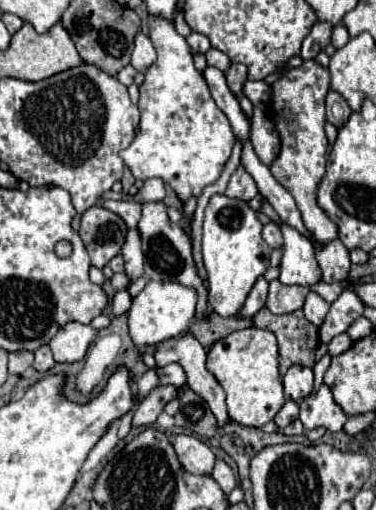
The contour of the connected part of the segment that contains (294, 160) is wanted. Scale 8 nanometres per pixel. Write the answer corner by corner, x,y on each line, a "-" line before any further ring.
315,59
303,61
301,67
285,71
273,85
273,121
279,131
281,151
271,165
271,175
295,197
303,215
305,227
313,233
315,241
329,243
337,237
335,223
317,205
317,187
325,173
327,163
327,137
325,137
325,95
329,91
329,69

